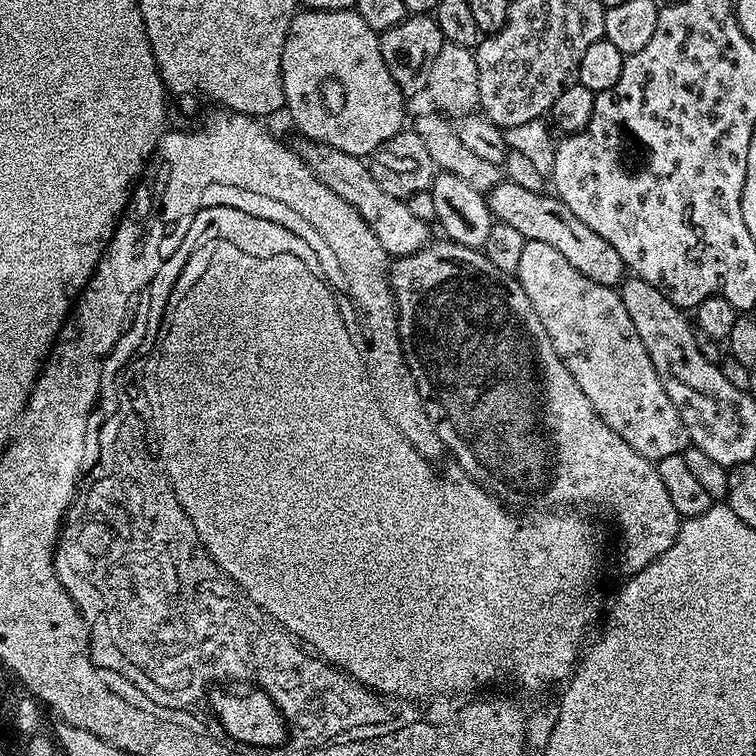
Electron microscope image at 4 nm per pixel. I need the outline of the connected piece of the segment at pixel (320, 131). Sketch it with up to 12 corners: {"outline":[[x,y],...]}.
{"outline":[[297,11],[282,50],[305,140],[379,153],[405,127],[380,37]]}

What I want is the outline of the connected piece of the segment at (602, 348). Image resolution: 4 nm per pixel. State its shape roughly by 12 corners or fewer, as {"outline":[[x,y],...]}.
{"outline":[[558,250],[515,277],[598,418],[642,458],[683,453],[619,291]]}

